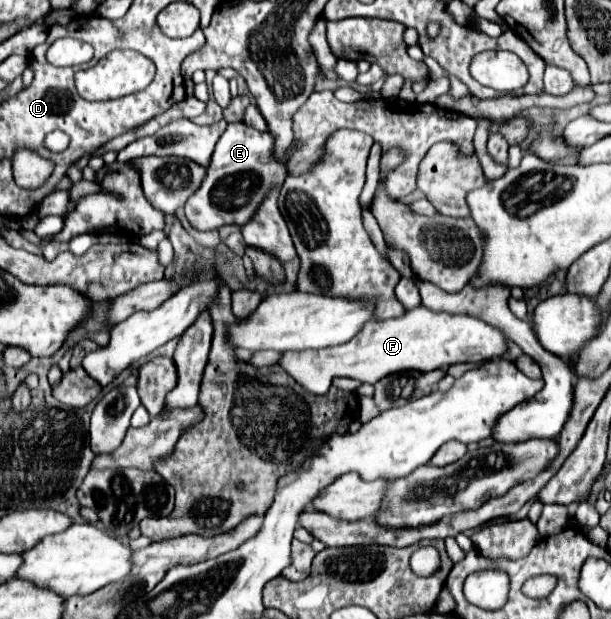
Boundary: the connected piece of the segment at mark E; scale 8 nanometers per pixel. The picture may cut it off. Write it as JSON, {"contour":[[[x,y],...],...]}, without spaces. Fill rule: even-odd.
{"contour":[[[229,123],[215,145],[203,185],[187,201],[185,213],[189,223],[199,231],[209,231],[223,225],[245,225],[251,221],[259,205],[273,191],[281,189],[287,177],[287,155],[299,149],[299,145],[299,141],[293,141],[283,157],[277,157],[275,137],[271,133],[261,133],[245,123]]]}

